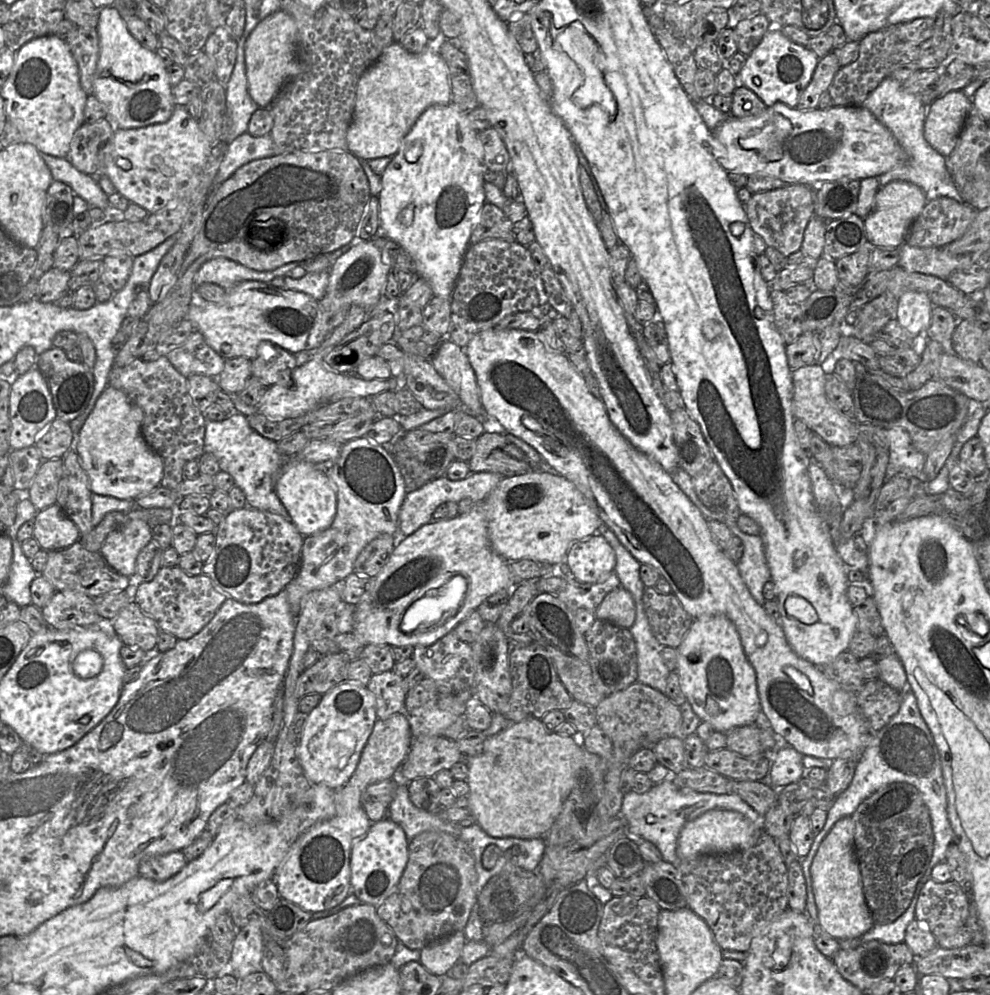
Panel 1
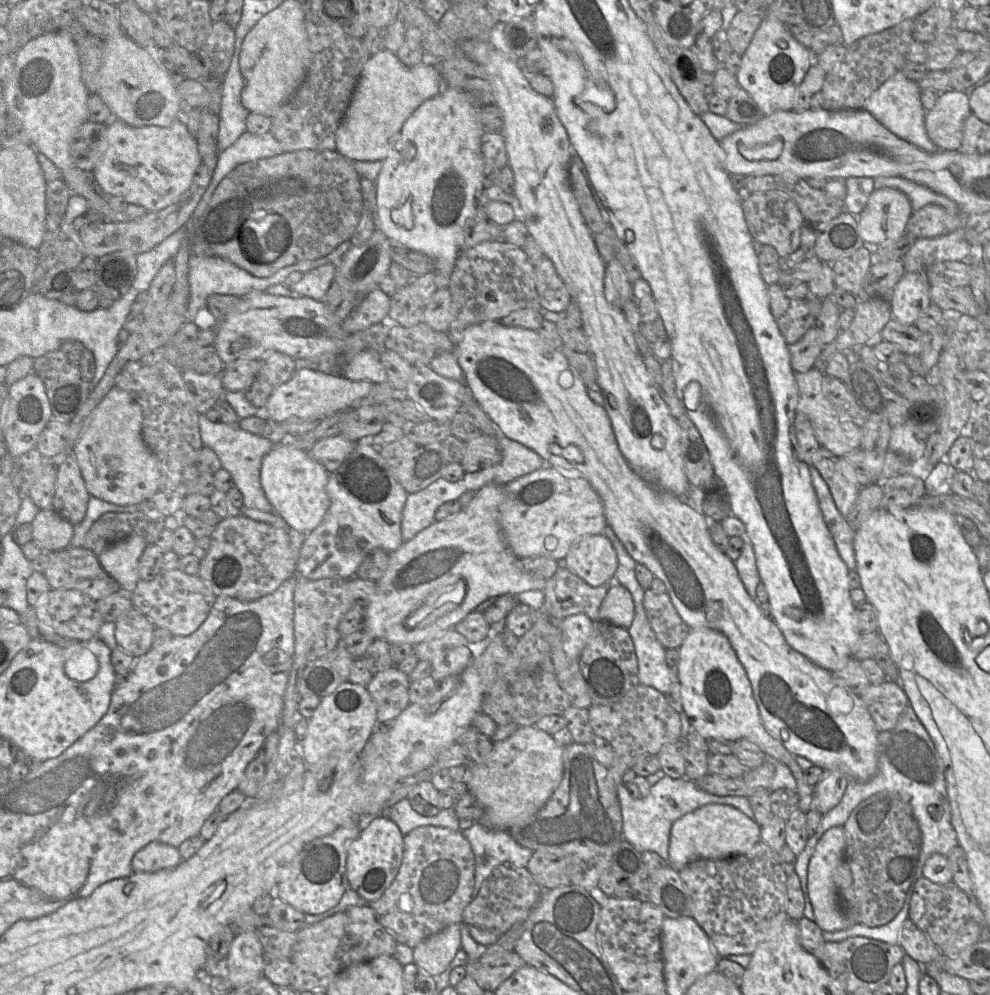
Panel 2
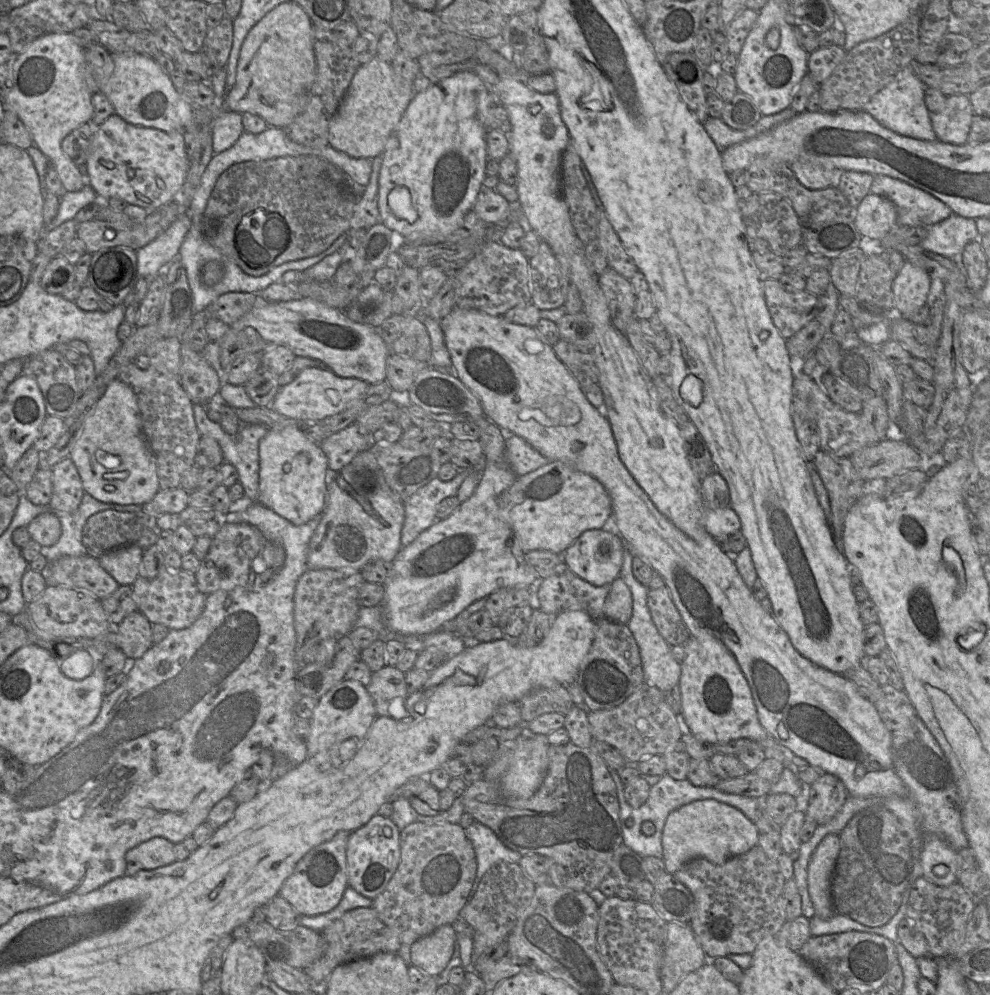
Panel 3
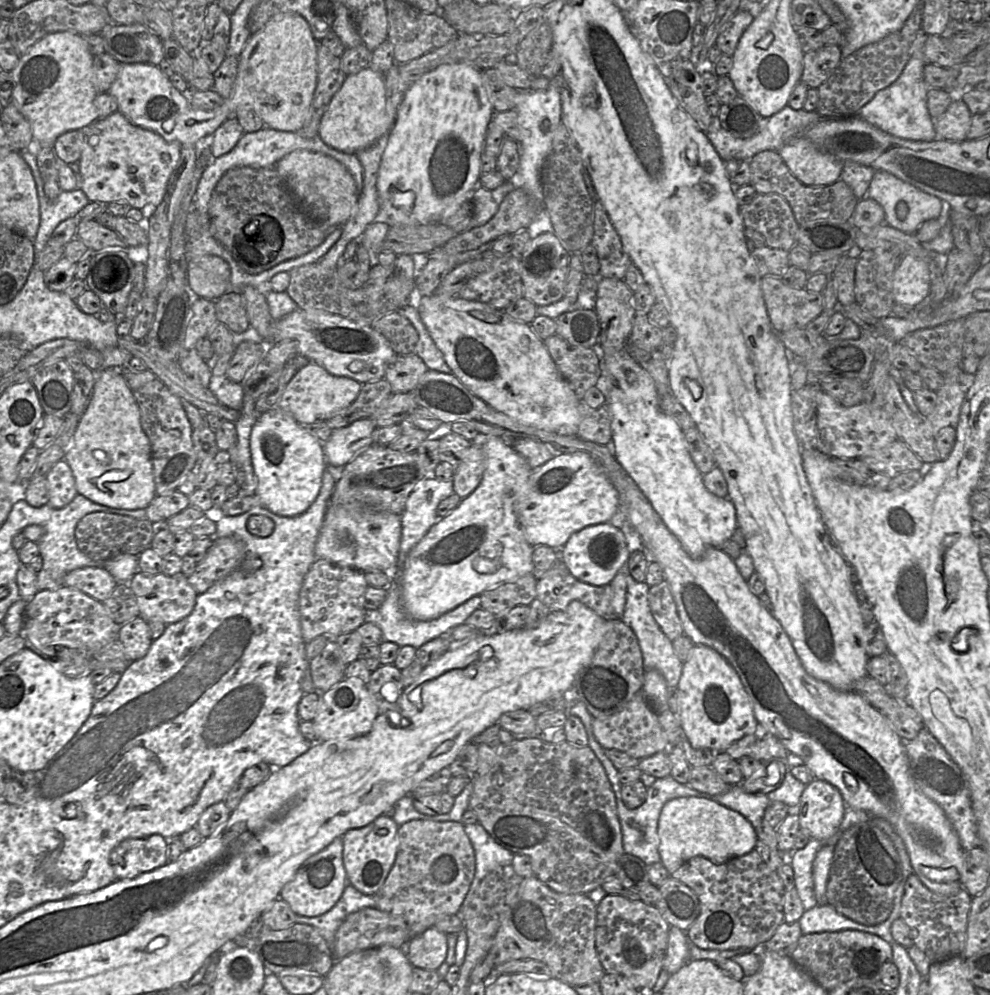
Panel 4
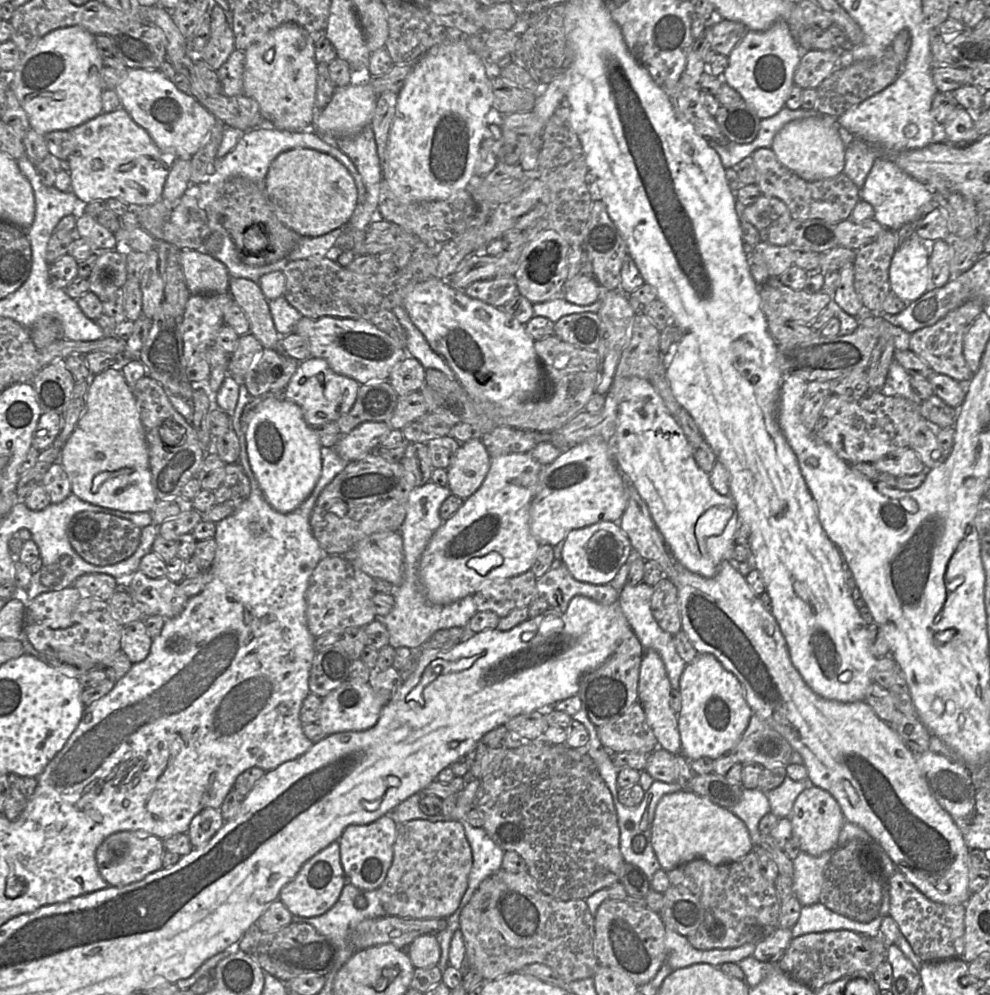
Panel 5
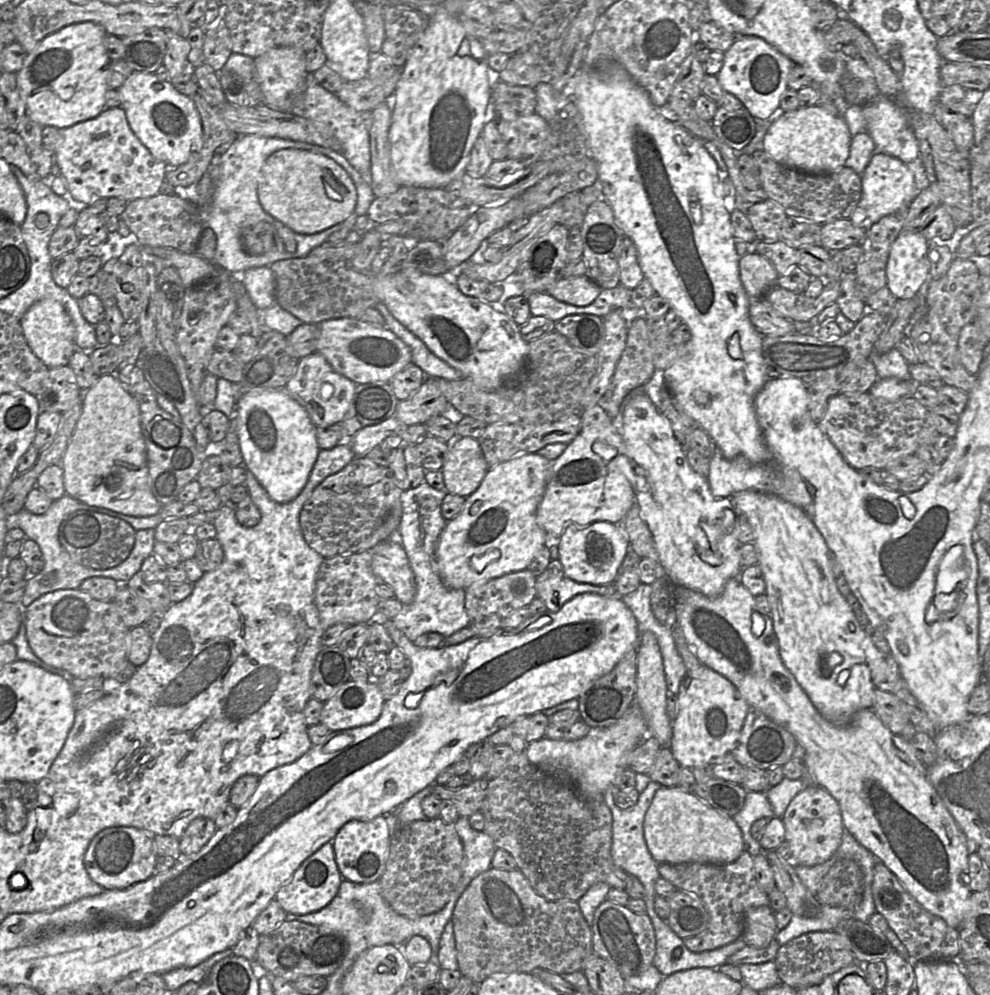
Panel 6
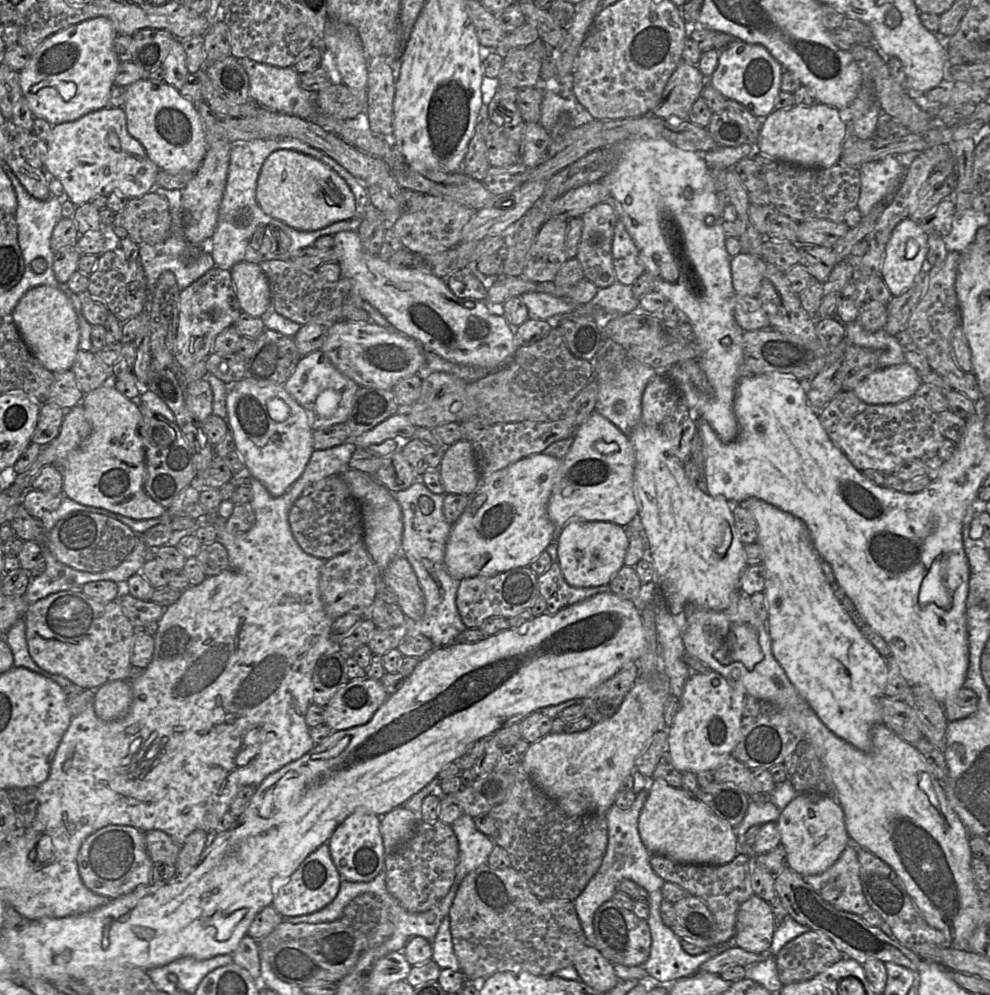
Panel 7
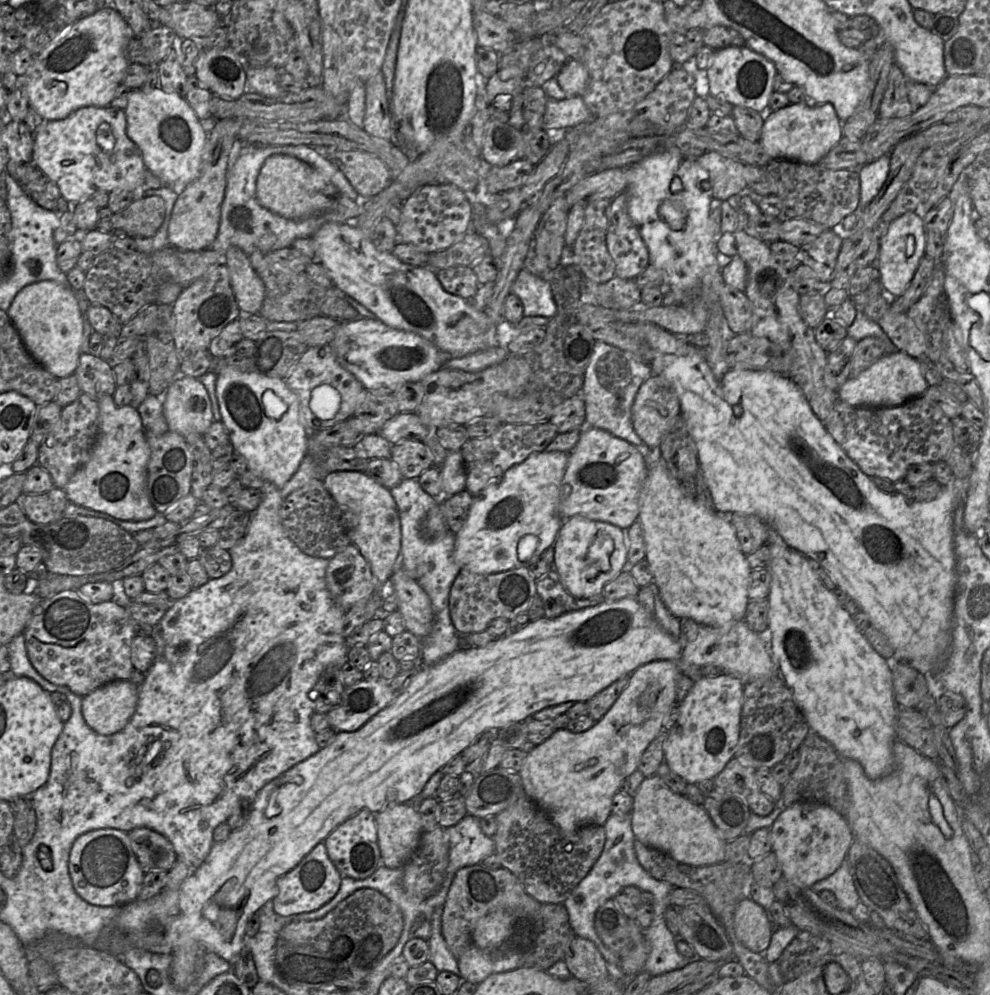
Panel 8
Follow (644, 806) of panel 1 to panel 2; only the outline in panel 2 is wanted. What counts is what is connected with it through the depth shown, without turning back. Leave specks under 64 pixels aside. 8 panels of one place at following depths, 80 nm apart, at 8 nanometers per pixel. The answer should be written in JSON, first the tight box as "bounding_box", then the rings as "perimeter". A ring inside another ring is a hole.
{"bounding_box":[617,769,755,862],"perimeter":[[[662,769],[646,777],[651,785],[649,794],[643,799],[634,799],[628,789],[620,783],[617,788],[623,821],[623,838],[637,851],[653,851],[668,862],[670,831],[673,823],[707,804],[730,805],[755,820],[749,800],[743,796],[718,796],[699,788],[695,782],[687,778],[673,779],[665,775]]]}

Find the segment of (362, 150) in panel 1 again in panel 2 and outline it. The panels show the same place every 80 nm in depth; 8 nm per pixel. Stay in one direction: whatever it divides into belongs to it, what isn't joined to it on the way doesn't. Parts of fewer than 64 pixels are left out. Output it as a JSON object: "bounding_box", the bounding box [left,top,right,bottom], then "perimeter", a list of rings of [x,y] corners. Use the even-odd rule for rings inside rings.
{"bounding_box":[335,49,443,161],"perimeter":[[[383,49],[371,56],[362,69],[346,115],[337,129],[335,150],[350,161],[384,161],[390,138],[423,102],[443,89],[443,77],[436,65],[421,63],[407,67],[396,53]]]}

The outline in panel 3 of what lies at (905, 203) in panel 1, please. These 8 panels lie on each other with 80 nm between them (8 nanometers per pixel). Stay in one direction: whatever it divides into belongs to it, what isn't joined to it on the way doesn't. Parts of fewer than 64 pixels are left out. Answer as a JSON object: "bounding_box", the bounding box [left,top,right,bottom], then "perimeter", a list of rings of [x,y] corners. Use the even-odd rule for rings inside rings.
{"bounding_box":[853,193,897,240],"perimeter":[[[869,193],[855,208],[853,219],[862,237],[882,240],[897,224],[897,208],[891,200]]]}

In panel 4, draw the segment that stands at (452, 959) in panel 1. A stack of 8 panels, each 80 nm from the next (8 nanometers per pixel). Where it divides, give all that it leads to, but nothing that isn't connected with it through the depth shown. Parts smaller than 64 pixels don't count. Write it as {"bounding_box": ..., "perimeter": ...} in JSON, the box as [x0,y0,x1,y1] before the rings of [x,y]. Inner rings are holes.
{"bounding_box":[408,927,447,970],"perimeter":[[[435,927],[410,939],[408,959],[413,967],[437,970],[447,955],[447,937]]]}

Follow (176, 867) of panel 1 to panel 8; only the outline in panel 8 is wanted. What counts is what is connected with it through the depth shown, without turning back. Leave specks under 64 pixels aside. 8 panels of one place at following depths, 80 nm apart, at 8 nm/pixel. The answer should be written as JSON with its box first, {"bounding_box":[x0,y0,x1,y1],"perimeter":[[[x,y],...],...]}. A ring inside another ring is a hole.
{"bounding_box":[68,828,145,906],"perimeter":[[[116,828],[80,834],[71,846],[68,868],[76,893],[95,906],[122,906],[135,900],[145,875],[132,850],[128,832]]]}

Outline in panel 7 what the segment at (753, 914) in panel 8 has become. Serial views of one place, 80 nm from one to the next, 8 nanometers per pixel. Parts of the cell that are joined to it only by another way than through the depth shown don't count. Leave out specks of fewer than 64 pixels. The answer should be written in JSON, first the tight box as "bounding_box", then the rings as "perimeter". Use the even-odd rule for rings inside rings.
{"bounding_box":[732,895,775,954],"perimeter":[[[753,895],[737,911],[732,942],[745,951],[767,954],[775,930],[775,916],[769,903]]]}

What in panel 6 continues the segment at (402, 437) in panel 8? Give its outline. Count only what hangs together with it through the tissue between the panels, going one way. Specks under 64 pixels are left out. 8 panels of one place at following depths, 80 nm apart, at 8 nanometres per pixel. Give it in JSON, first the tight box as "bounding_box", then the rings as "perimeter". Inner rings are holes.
{"bounding_box":[350,416,407,457],"perimeter":[[[393,416],[380,424],[359,430],[350,440],[350,446],[356,457],[365,456],[369,451],[378,447],[387,437],[402,437],[407,427]]]}

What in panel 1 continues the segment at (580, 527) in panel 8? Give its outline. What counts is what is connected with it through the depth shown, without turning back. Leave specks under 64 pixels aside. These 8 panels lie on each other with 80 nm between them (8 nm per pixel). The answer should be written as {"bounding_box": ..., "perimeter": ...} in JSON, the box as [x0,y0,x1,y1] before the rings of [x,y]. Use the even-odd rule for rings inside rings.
{"bounding_box":[566,534,616,583],"perimeter":[[[594,534],[570,546],[566,565],[576,580],[597,583],[614,572],[616,556],[606,539]]]}

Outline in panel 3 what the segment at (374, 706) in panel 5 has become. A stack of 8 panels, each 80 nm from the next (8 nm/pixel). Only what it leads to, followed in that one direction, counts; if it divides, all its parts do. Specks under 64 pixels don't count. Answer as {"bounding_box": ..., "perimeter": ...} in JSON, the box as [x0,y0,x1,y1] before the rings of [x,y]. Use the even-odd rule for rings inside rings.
{"bounding_box":[305,679,376,758],"perimeter":[[[344,679],[318,700],[310,719],[310,734],[305,741],[308,758],[348,739],[362,742],[376,717],[375,706],[367,688],[358,681]]]}

